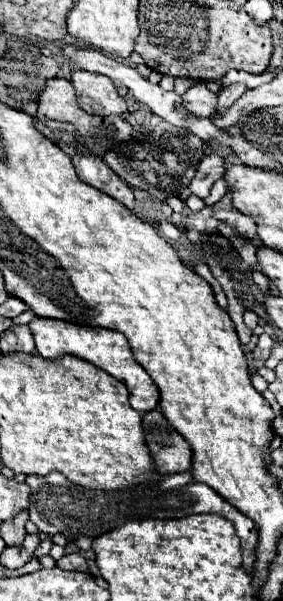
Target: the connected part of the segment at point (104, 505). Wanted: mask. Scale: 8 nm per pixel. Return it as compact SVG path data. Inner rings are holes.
M51 472L47 476L29 476L25 480L31 486L31 506L29 506L29 518L31 522L47 534L63 534L69 538L69 542L89 536L97 538L113 528L123 526L129 520L143 520L143 518L183 518L191 514L221 514L223 518L231 520L243 548L243 568L249 576L253 576L253 564L255 564L255 546L257 546L257 528L251 518L241 514L235 506L231 506L227 500L223 500L213 488L201 482L189 482L187 486L175 488L175 490L153 490L153 488L129 488L129 490L89 490L83 486L77 486L73 482L67 482L63 474Z

